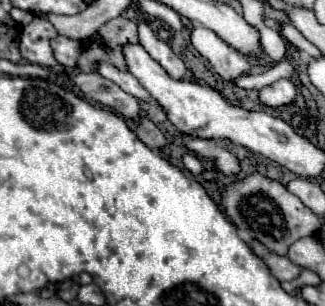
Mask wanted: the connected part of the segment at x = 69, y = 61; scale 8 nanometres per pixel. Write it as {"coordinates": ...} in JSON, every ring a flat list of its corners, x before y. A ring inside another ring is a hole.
{"coordinates":[[58,36,58,38,52,40,52,50,54,50,54,56,56,56,60,66,74,68,76,60,78,60,78,56,82,52,82,44,78,40,72,40,72,38,66,38,66,36]]}

